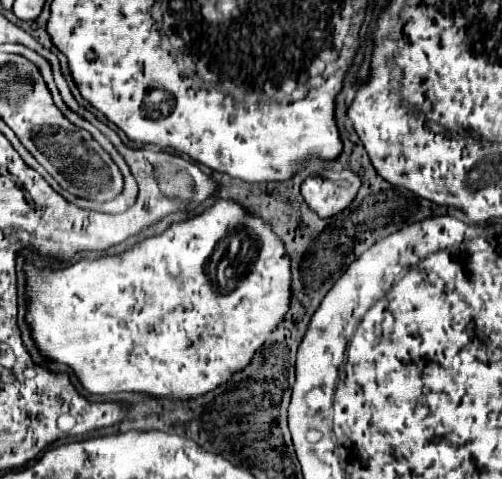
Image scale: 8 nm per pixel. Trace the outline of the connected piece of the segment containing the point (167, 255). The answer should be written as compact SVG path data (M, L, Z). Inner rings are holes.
M217 200L205 214L181 220L171 224L161 236L153 236L149 240L139 242L129 252L97 258L97 260L79 260L77 264L51 270L51 268L35 268L33 264L25 264L27 272L27 322L33 328L33 338L41 354L51 360L57 360L75 370L81 384L91 394L119 394L119 392L145 392L151 396L171 396L171 398L195 398L203 392L215 390L215 386L223 384L235 370L243 370L243 366L251 360L251 354L265 342L267 334L275 330L275 326L283 320L283 314L289 310L291 282L289 282L289 258L283 250L283 244L275 238L269 224L263 220L249 220L247 212L235 204L233 200Z

